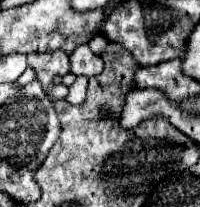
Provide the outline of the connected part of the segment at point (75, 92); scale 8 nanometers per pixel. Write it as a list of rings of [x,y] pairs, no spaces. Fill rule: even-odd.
[[[78,76],[76,82],[70,86],[70,92],[66,96],[66,100],[70,104],[82,104],[86,98],[86,86],[88,86],[88,78],[86,76]]]

